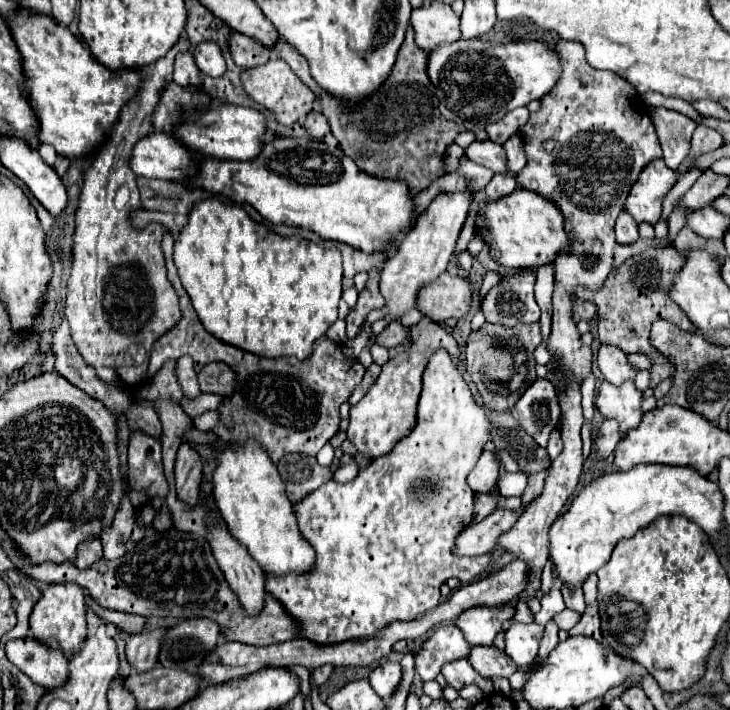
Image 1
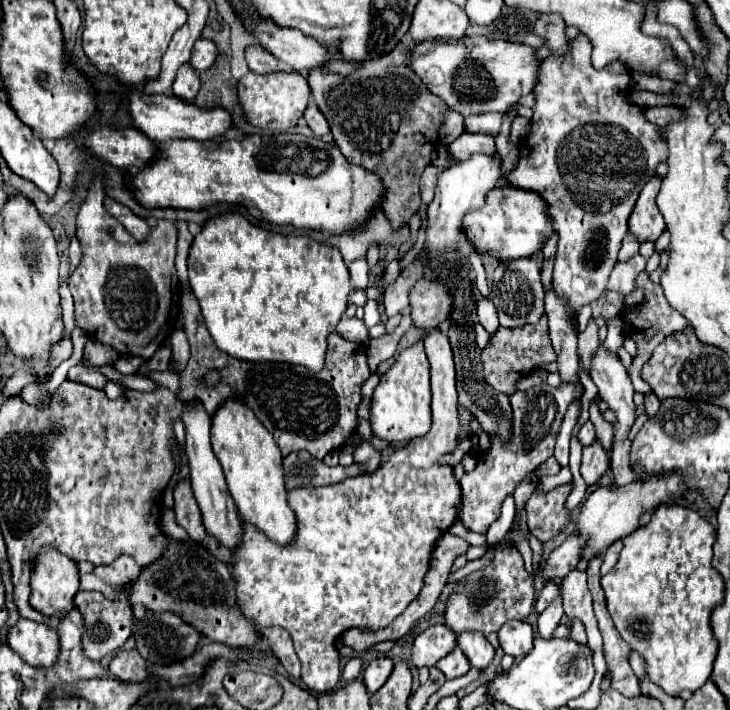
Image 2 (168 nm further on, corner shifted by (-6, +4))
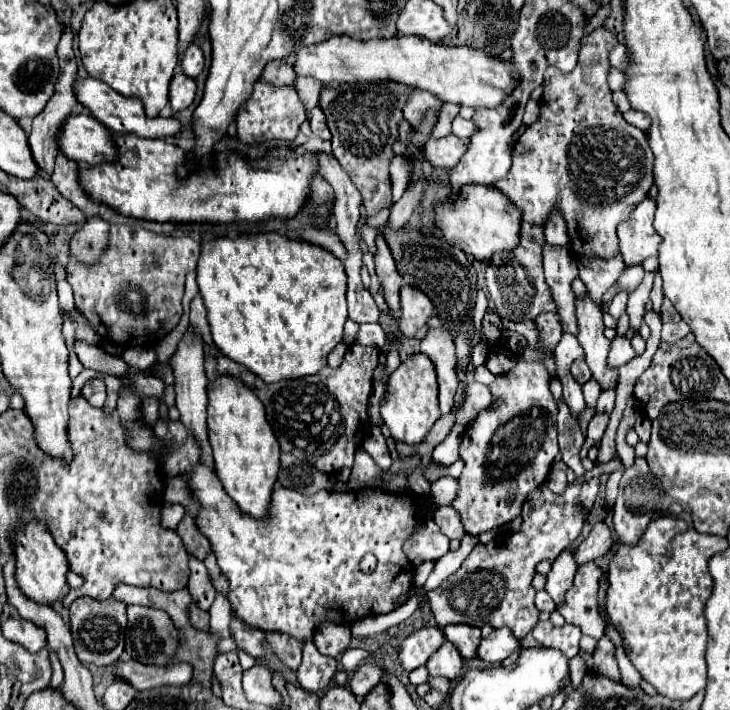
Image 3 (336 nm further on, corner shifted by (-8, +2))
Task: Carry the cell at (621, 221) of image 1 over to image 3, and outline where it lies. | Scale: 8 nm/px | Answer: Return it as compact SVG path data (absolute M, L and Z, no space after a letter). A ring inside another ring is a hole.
M616 254L612 260L580 260L578 262L580 280L586 284L588 296L592 298L592 302L602 306L604 292L620 278L624 268L626 264L620 258L620 254Z

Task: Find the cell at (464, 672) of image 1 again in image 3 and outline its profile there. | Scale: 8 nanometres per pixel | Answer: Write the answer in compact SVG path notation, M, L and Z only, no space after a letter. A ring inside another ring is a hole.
M444 642L440 646L440 650L436 652L436 656L432 656L432 660L428 660L426 668L428 668L430 676L444 676L448 680L456 680L462 674L464 658L460 656L460 652L456 650L456 646L452 642Z

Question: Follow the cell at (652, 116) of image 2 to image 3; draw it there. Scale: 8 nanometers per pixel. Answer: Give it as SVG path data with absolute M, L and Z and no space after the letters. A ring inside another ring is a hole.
M628 110L628 112L624 112L624 118L626 118L632 126L636 126L636 128L640 128L640 130L644 130L644 132L648 132L648 128L650 128L650 124L652 124L652 120L650 120L644 112L638 112L638 110Z

